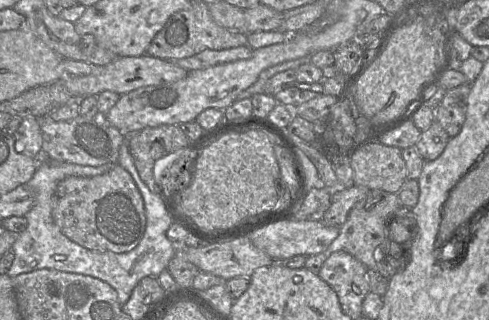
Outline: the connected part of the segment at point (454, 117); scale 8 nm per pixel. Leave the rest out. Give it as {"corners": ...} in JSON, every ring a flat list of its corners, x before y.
{"corners":[[470,83,447,90,441,103,434,110,435,120,450,138,460,132,465,121,470,90]]}

